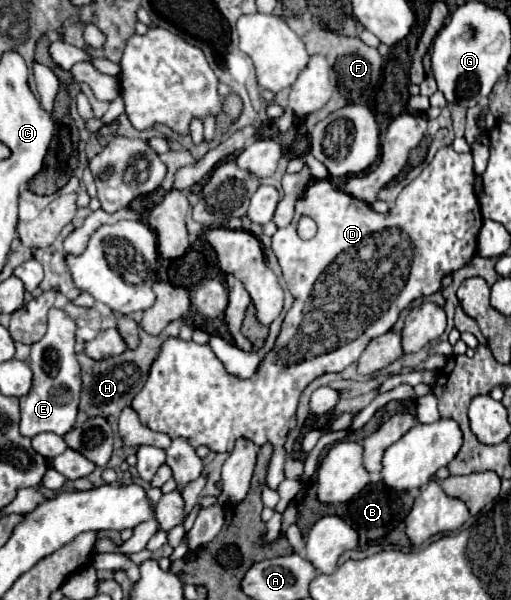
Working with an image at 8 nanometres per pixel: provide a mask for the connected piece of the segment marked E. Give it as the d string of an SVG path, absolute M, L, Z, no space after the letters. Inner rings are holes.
M62 309L48 311L48 331L46 335L32 345L30 351L30 369L34 373L32 389L26 397L20 397L20 433L26 437L36 437L38 433L56 433L66 435L74 429L78 401L80 401L80 365L74 351L74 331L76 323Z

